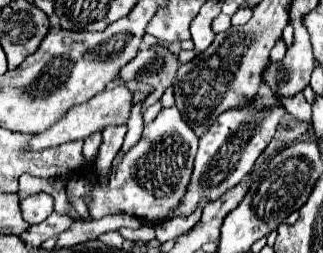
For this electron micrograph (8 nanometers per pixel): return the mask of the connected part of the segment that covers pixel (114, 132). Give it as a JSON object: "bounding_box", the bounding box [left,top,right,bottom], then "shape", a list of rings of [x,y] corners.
{"bounding_box":[95,124,127,180],"shape":[[[127,124],[109,126],[109,128],[105,128],[105,132],[103,132],[103,144],[101,144],[101,148],[99,148],[99,156],[97,156],[97,162],[95,162],[95,172],[97,172],[99,176],[103,176],[103,180],[107,178],[111,160],[115,158],[117,150],[121,148],[125,134],[127,134]]]}

